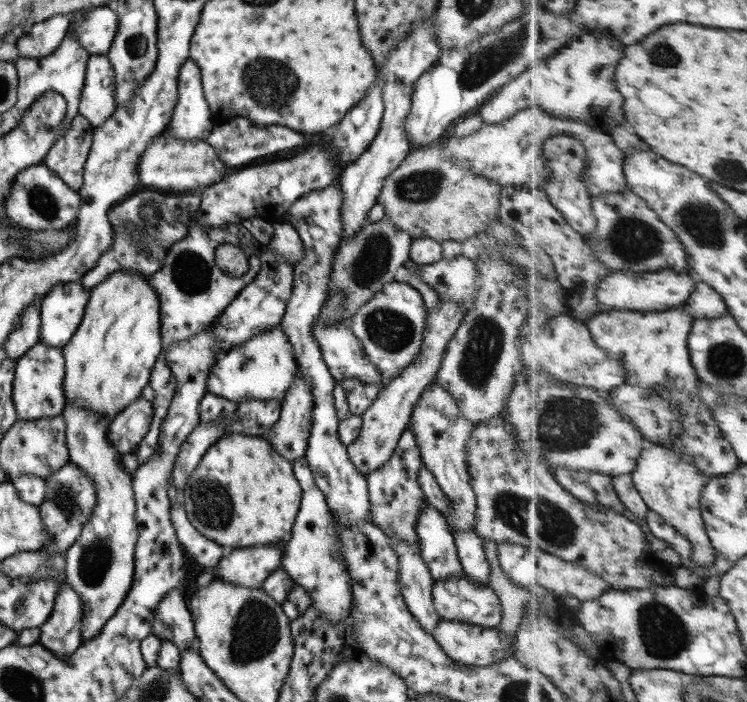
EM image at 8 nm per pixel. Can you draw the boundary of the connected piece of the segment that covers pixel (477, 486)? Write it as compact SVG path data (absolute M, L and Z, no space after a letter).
M502 415L496 416L495 418L492 418L490 420L486 420L484 422L481 422L479 425L476 425L474 428L474 431L472 432L472 434L470 434L470 440L468 440L466 442L466 464L468 465L468 473L470 473L470 484L471 487L473 488L473 494L475 495L476 498L476 514L475 514L475 532L476 534L478 534L478 536L480 536L480 538L488 538L488 540L490 541L496 541L496 544L500 544L500 543L510 543L513 545L519 545L519 546L526 546L526 547L532 547L532 548L542 548L544 550L546 550L546 552L549 552L550 554L556 554L556 556L560 556L560 558L566 558L566 560L568 560L568 562L574 562L574 564L578 564L578 566L586 566L586 568L588 568L588 570L590 571L594 571L596 572L596 574L602 574L602 576L604 576L604 578L606 578L606 580L608 580L608 582L610 582L610 586L612 586L612 589L616 589L616 590L646 590L646 588L652 588L652 586L658 586L659 584L662 584L664 586L674 586L674 585L665 585L664 584L664 578L662 578L662 574L666 574L666 576L672 576L672 574L674 574L675 572L674 570L674 566L670 563L668 563L667 561L663 561L660 560L657 552L653 549L653 546L650 545L650 539L649 539L649 534L646 533L646 531L642 528L642 525L640 522L635 521L634 519L628 518L626 517L625 514L622 514L614 509L606 509L604 510L604 508L598 508L598 507L594 507L584 501L582 501L581 498L578 498L577 495L572 494L569 490L566 490L565 486L562 486L562 484L560 484L560 481L556 478L556 476L554 476L554 474L552 474L552 472L554 472L554 468L550 466L550 463L548 461L546 461L546 459L544 458L544 456L542 456L542 454L538 454L538 455L532 455L532 454L528 454L528 453L524 453L524 451L522 451L522 449L520 449L520 447L518 447L518 445L516 445L516 437L514 437L514 433L515 433L515 429L511 428L511 425L503 418Z

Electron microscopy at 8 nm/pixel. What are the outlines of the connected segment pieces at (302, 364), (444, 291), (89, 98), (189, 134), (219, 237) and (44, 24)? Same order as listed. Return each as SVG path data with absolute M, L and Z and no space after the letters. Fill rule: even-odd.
M335 183L304 194L286 212L289 223L296 229L304 244L304 257L293 266L293 292L287 302L281 328L292 344L297 370L304 373L314 397L313 424L305 452L307 463L314 475L316 486L324 493L335 520L342 522L344 526L358 526L360 522L370 521L372 503L368 495L367 475L356 468L348 456L347 446L340 442L339 421L333 396L336 380L323 360L313 331L323 305L327 302L332 262L342 240L342 203L342 190Z
M459 255L452 259L442 258L432 264L416 264L410 259L409 266L440 298L457 302L465 314L473 306L478 270L470 258Z
M100 54L90 55L79 104L79 113L88 119L89 124L98 127L114 114L117 109L115 86L115 73L109 58Z
M188 59L178 78L178 100L172 112L167 132L184 140L206 140L216 122L203 93L201 70Z
M192 222L188 228L188 234L169 248L163 267L151 274L149 283L158 294L161 305L162 357L170 344L185 342L187 338L214 325L217 318L258 274L261 267L259 253L263 246L258 244L249 231L241 226L236 228L234 226L214 227L207 232L200 226L194 226ZM219 244L233 244L241 248L248 256L248 271L240 277L228 275L226 271L222 271L214 257L214 250Z
M58 14L31 25L30 30L17 39L20 57L41 59L60 45L71 26L71 14Z

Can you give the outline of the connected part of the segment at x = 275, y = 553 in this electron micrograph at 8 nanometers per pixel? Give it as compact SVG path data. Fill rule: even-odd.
M282 544L252 546L250 550L234 550L215 567L215 578L242 587L261 588L274 571L280 569L284 556Z

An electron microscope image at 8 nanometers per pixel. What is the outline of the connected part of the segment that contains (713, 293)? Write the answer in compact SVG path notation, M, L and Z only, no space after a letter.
M699 280L698 288L691 295L686 306L689 312L696 318L721 318L729 314L729 304L711 284Z

